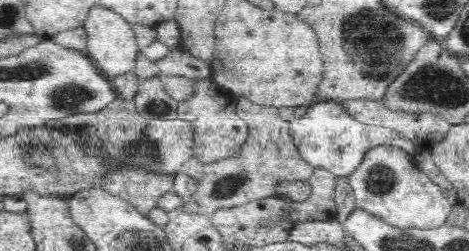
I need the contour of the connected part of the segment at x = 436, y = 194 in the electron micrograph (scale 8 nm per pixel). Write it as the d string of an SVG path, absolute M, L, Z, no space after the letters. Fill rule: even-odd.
M391 144L373 146L358 165L349 174L348 182L352 186L355 196L355 206L377 216L398 228L431 229L442 226L452 212L453 202L447 198L443 189L435 184L433 178L424 174L414 161L414 157L405 153L400 147Z

